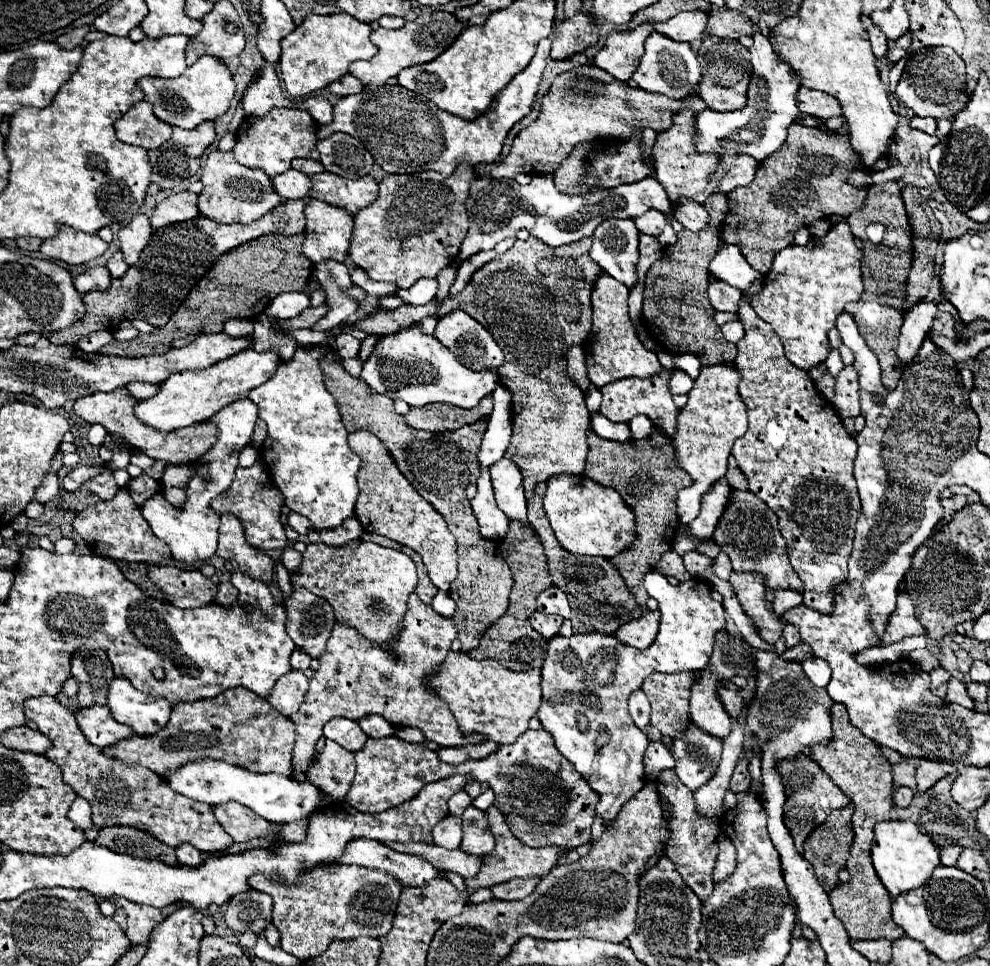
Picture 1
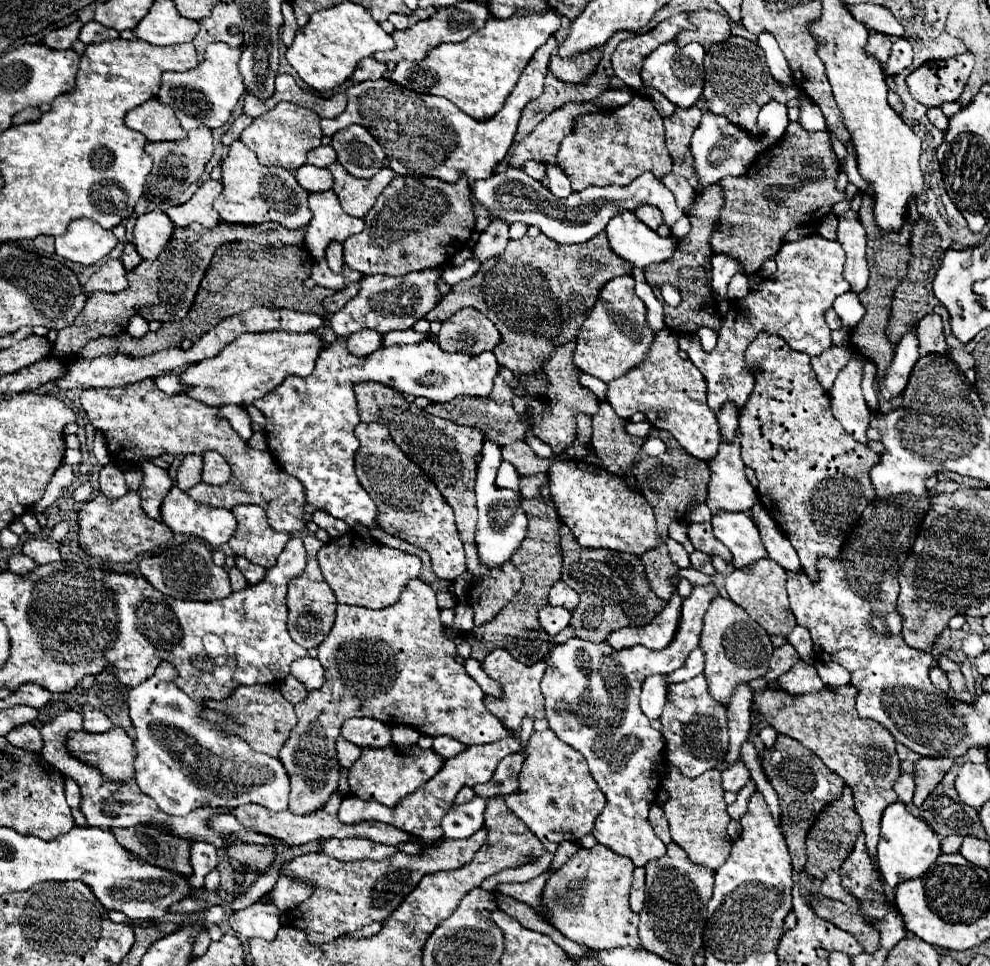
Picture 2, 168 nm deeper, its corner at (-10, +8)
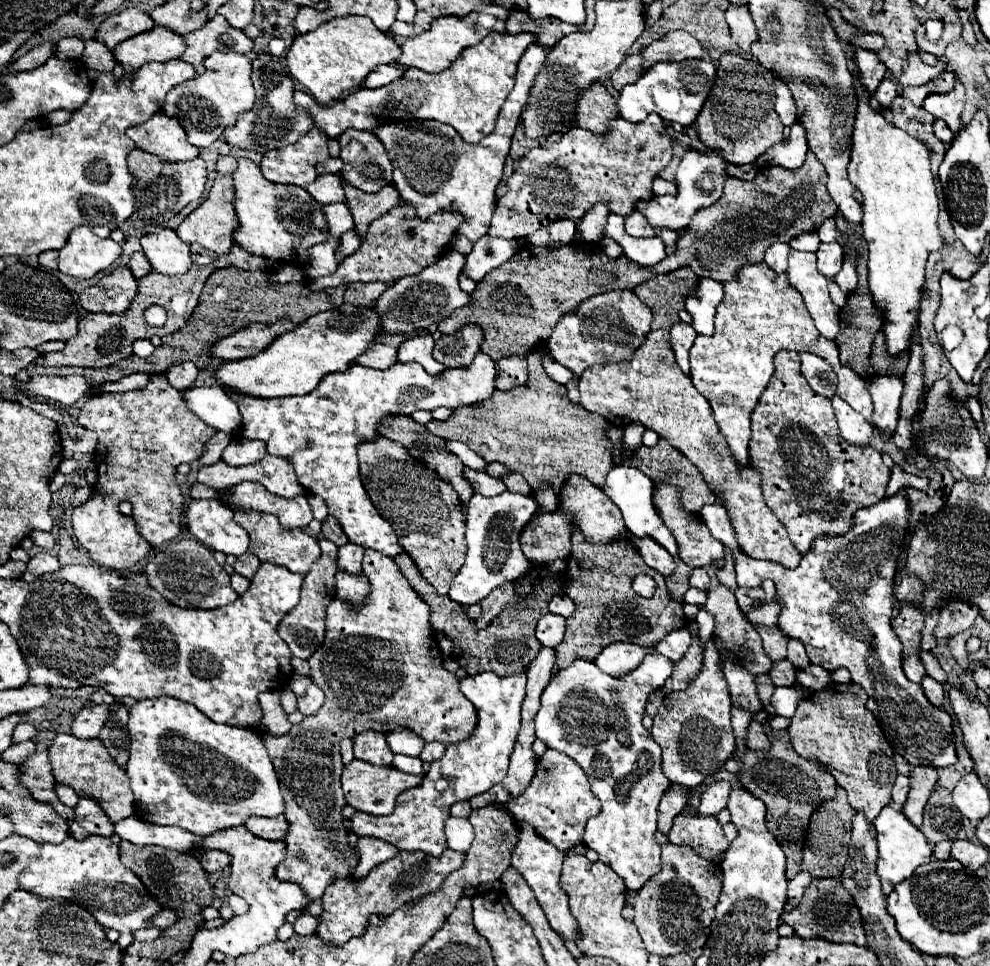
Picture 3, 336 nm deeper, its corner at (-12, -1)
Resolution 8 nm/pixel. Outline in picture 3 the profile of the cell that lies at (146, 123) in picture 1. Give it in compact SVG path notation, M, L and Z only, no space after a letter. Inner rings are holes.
M156 112L144 124L130 126L126 134L140 150L146 150L162 160L180 162L198 156L198 148L188 142L180 122L176 122L176 118L166 116L164 112Z

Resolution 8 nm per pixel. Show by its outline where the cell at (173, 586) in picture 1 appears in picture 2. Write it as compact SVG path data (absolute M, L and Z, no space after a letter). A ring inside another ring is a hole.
M190 537L186 543L168 547L160 555L144 557L140 561L140 573L146 577L146 581L156 587L160 593L182 599L182 601L214 601L224 599L232 593L228 571L224 567L216 567L212 561L212 551L206 541L200 537Z

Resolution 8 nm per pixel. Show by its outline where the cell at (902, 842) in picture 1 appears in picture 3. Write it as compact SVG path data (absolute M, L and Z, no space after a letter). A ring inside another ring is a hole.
M886 806L880 812L880 816L876 818L874 826L876 826L876 832L878 832L878 866L876 866L876 872L878 872L880 880L882 880L882 892L888 896L896 884L910 878L912 872L918 866L932 860L932 846L928 844L922 830L916 828L904 816L904 812L894 808L894 806Z

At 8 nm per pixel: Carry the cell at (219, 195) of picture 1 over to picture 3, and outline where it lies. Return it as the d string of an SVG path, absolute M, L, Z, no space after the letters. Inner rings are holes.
M238 158L238 168L232 178L236 190L234 210L240 220L240 226L232 234L234 240L252 254L290 264L304 264L308 260L306 250L320 244L320 230L324 230L320 204L300 186L268 182L262 178L260 166L248 158Z

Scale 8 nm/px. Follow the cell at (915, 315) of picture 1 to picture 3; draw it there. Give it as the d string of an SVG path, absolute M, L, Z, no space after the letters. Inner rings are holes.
M874 376L868 380L868 390L874 402L874 426L888 438L894 434L900 418L900 398L904 380L900 376Z

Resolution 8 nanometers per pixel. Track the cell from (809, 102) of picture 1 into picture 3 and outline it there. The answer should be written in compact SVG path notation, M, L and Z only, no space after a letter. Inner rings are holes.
M776 78L776 112L784 126L792 126L796 122L796 102L785 82Z

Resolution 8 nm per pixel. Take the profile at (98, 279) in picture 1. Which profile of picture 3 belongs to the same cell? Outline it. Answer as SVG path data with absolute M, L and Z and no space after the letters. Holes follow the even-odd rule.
M124 266L104 276L96 286L86 288L80 296L80 306L88 312L122 314L136 294L138 280L132 276L130 268Z

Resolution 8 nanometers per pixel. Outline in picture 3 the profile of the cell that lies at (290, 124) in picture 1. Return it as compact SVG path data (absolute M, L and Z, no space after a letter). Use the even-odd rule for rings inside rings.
M310 128L304 136L300 136L298 142L264 152L260 170L262 176L270 182L306 188L318 176L314 166L328 158L328 136L320 128Z

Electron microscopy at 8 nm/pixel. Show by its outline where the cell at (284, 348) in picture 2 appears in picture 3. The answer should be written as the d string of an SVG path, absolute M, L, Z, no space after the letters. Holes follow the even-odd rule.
M342 304L336 310L320 312L308 318L304 324L290 332L280 334L270 346L250 358L224 362L214 378L224 390L240 392L256 398L282 398L282 396L304 396L312 392L324 374L342 372L354 364L374 338L380 334L380 316L372 308L356 308Z

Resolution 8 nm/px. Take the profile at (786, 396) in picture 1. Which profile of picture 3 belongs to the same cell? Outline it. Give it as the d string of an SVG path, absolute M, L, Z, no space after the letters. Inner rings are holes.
M778 352L778 354L774 356L774 366L776 366L774 376L770 378L766 390L762 392L762 396L760 396L760 400L758 400L758 404L756 404L754 412L752 412L752 440L750 440L748 456L750 456L750 466L752 466L752 470L756 470L756 472L760 474L760 478L762 478L762 484L760 484L760 486L762 486L762 494L764 494L766 506L768 506L768 508L774 512L774 516L784 524L784 528L788 530L788 536L790 536L794 548L804 556L804 554L810 552L810 548L812 548L812 544L814 544L814 540L816 540L818 536L842 536L842 534L846 534L846 532L852 528L852 524L854 524L854 514L856 514L856 510L868 508L868 506L876 504L876 502L880 502L880 500L884 498L886 486L888 486L888 482L890 482L890 468L882 462L882 456L880 456L878 450L874 450L874 448L870 446L854 446L842 442L842 438L840 438L840 434L838 434L836 420L834 420L832 404L830 404L828 398L818 396L816 392L810 390L810 384L802 378L802 372L800 372L800 356L798 356L798 354Z

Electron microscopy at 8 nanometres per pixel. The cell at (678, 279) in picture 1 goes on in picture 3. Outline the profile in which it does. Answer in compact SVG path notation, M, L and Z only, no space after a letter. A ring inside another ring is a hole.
M688 266L656 276L634 288L634 294L652 310L652 328L670 330L680 322L678 312L684 310L688 294L698 288L700 278Z

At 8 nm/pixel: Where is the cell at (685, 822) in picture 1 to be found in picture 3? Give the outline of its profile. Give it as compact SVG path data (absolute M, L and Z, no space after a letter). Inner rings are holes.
M702 782L700 786L688 790L688 802L684 810L674 818L668 838L672 844L690 846L702 858L710 860L712 864L720 864L720 858L726 854L730 842L726 840L722 824L716 820L716 816L702 816L698 812L700 798L708 786L708 782Z

